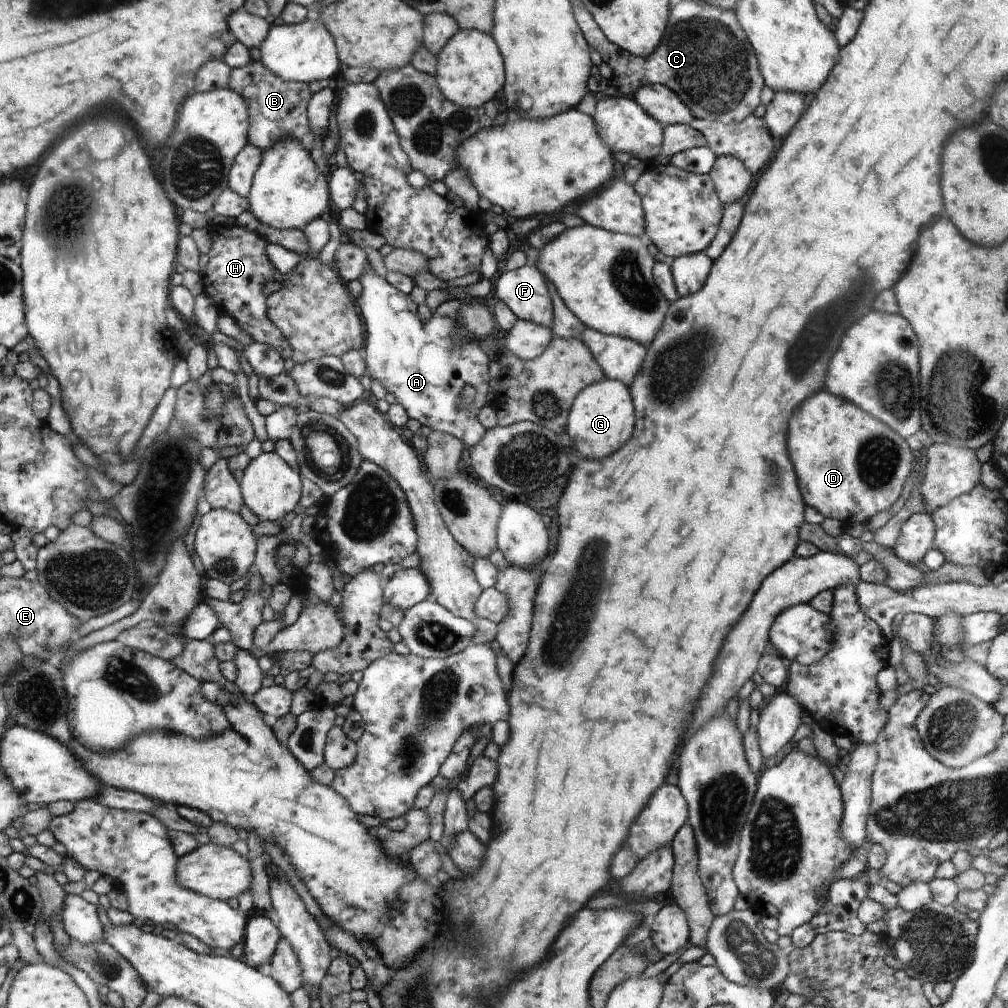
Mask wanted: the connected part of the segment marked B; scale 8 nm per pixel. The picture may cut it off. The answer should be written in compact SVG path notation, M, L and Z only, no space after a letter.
M260 61L248 63L246 66L231 69L227 88L243 96L249 106L248 142L267 151L280 139L294 139L300 141L307 150L315 146L315 136L307 117L308 106L313 94L309 84L287 81L276 76Z

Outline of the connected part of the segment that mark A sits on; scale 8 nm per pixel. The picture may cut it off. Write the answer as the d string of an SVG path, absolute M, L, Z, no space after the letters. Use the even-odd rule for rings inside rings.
M370 264L369 270L358 280L362 283L362 294L358 298L359 307L367 328L367 347L363 354L366 374L378 380L387 392L394 394L396 402L404 407L409 418L415 418L432 431L459 438L468 446L468 450L480 443L486 432L478 416L482 412L482 406L486 404L488 394L488 356L482 352L480 344L474 338L456 338L456 330L462 330L457 323L462 301L452 298L436 308L428 322L420 322L416 304L410 300L410 295L402 294L402 291L395 289L389 281L380 278ZM466 385L476 387L474 404L468 410L458 408L462 389Z

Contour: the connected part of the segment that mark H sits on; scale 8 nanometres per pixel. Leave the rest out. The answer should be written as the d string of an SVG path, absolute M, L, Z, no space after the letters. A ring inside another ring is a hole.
M234 224L231 227L210 227L212 247L206 272L202 274L203 293L217 306L217 311L234 320L234 324L252 338L254 342L267 344L280 352L283 359L291 358L293 348L289 340L266 316L266 296L262 292L264 282L274 280L270 260L266 258L266 242L256 231Z

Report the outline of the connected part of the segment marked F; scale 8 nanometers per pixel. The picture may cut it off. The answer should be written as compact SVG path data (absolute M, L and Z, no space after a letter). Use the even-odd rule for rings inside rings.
M524 265L501 274L492 287L519 319L551 330L555 314L546 282L538 268Z

